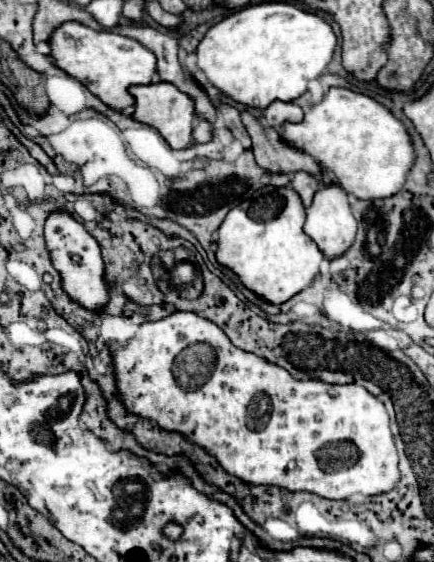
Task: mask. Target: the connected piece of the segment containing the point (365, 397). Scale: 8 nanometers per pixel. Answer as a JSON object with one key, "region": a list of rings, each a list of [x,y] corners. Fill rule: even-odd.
{"region":[[[174,312],[162,320],[144,322],[134,338],[126,344],[108,344],[108,350],[114,358],[116,394],[128,414],[154,420],[158,428],[186,436],[214,456],[224,472],[246,484],[280,486],[290,492],[314,492],[328,500],[346,500],[352,494],[388,492],[400,478],[388,414],[378,398],[356,384],[332,386],[316,380],[294,380],[284,368],[232,346],[216,324],[194,312]],[[290,462],[294,470],[288,470]]]}

